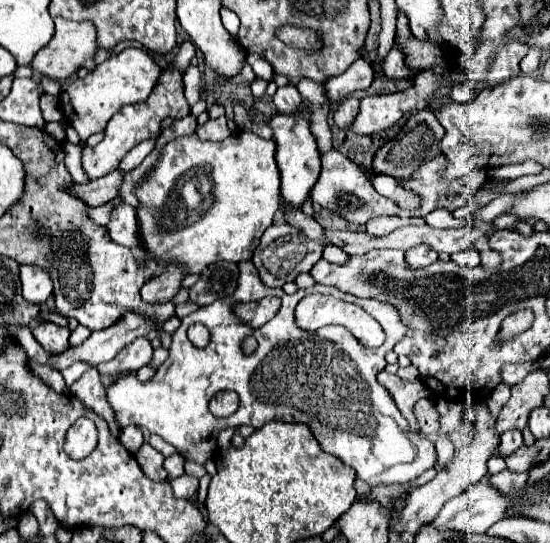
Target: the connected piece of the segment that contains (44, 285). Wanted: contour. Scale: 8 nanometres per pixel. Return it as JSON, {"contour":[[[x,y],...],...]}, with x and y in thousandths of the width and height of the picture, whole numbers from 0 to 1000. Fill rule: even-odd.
{"contour":[[[64,488],[38,492],[38,529],[42,529],[42,547],[64,562],[82,558],[96,543],[96,521],[89,506]]]}

